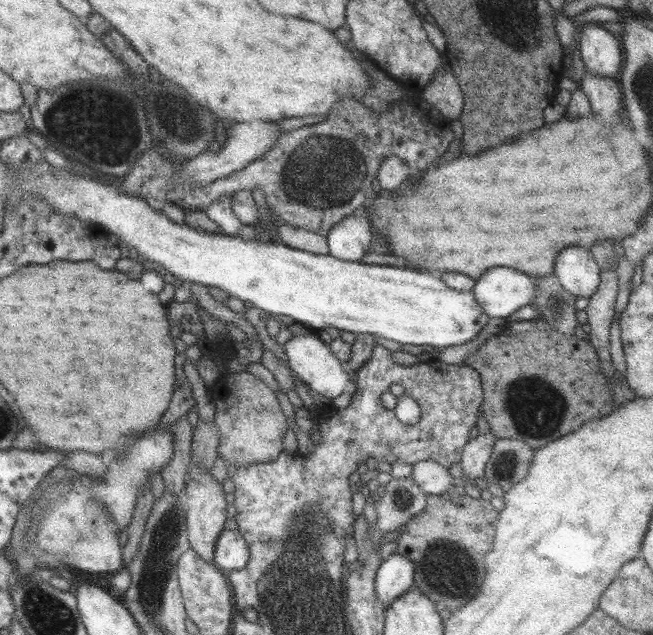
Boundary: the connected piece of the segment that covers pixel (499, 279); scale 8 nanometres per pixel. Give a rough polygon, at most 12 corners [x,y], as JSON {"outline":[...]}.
{"outline":[[489,268],[470,291],[489,318],[535,298],[535,279]]}

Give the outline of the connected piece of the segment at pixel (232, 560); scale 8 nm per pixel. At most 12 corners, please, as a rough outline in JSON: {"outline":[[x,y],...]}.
{"outline":[[221,530],[213,550],[219,571],[237,572],[249,558],[236,530]]}

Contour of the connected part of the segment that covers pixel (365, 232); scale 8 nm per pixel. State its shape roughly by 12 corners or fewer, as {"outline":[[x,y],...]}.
{"outline":[[367,214],[346,216],[325,236],[329,255],[357,262],[373,238]]}

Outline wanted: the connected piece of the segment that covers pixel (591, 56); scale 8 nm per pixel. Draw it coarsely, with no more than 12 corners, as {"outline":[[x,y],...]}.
{"outline":[[589,21],[578,44],[585,71],[619,72],[619,40]]}

